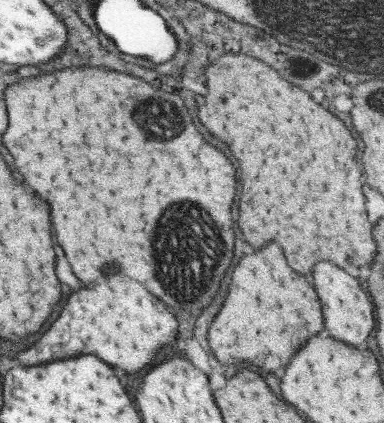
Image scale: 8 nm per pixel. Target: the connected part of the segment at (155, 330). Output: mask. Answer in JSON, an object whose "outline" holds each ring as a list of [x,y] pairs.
{"outline":[[[122,274],[104,276],[94,288],[82,288],[72,294],[64,306],[60,318],[44,332],[44,336],[28,350],[18,354],[18,360],[26,366],[36,366],[76,354],[96,354],[100,360],[124,370],[142,372],[152,366],[160,352],[172,348],[176,340],[178,322],[174,314],[150,292],[144,290],[132,278]]]}

